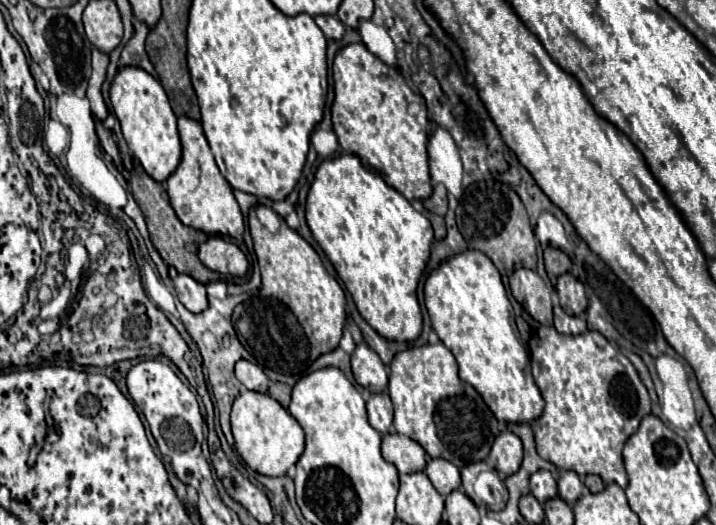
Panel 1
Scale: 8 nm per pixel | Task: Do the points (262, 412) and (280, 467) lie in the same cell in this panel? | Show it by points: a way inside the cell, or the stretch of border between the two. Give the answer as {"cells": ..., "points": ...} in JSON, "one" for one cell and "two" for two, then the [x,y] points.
{"cells":"one","points":[[272,441]]}

